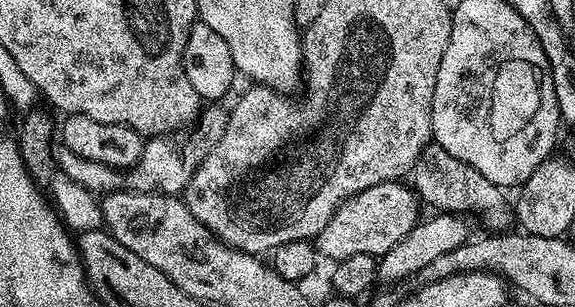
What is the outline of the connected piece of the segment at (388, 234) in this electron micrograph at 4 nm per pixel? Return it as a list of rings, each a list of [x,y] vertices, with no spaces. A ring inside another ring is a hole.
[[[401,181],[379,183],[375,187],[367,187],[367,191],[359,191],[349,197],[331,215],[327,227],[319,231],[315,239],[315,248],[322,258],[330,257],[336,263],[351,255],[371,255],[380,258],[381,254],[391,251],[407,231],[417,226],[419,198],[408,184]]]

